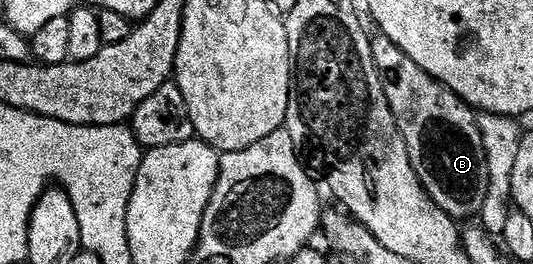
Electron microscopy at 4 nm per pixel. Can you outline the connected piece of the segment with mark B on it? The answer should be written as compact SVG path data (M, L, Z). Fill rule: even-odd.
M377 34L372 39L372 56L378 69L378 77L382 81L382 89L386 93L386 101L390 101L390 109L394 113L394 121L406 141L406 149L410 153L410 165L414 165L414 173L422 181L428 196L457 221L472 221L479 216L486 205L486 193L490 189L490 169L486 161L486 149L482 141L482 133L478 115L464 100L457 97L446 85L439 83L426 69L414 65L390 37Z

